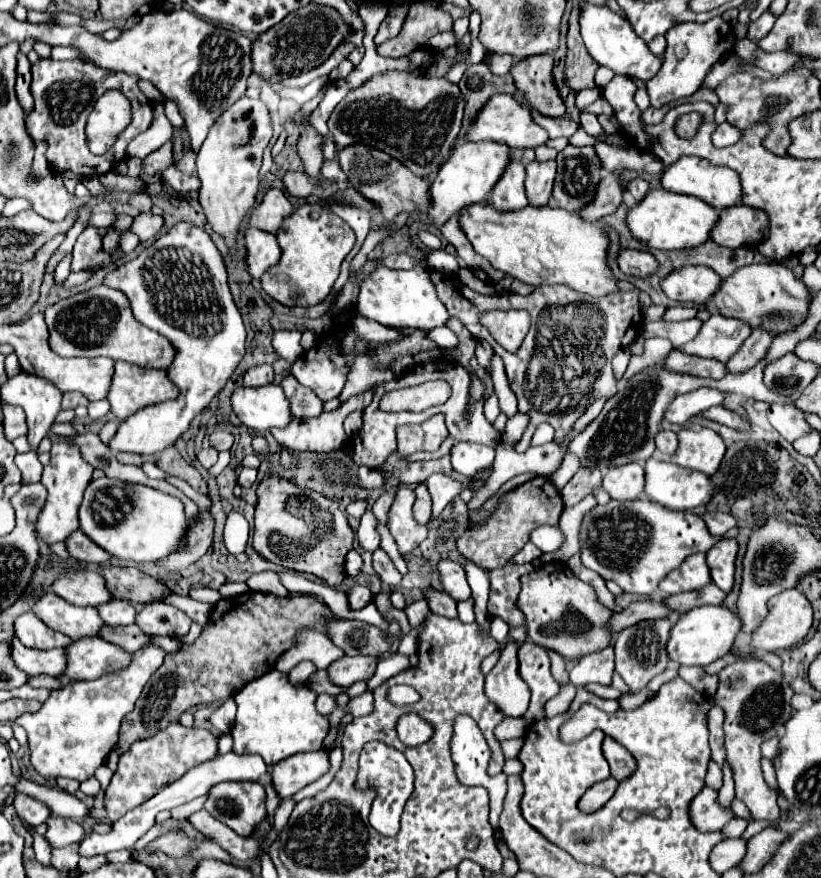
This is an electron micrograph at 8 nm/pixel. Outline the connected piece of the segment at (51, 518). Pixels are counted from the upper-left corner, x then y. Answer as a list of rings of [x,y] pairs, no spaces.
[[[67,439],[53,443],[51,461],[49,461],[49,465],[45,465],[43,479],[41,479],[41,483],[47,489],[47,499],[35,521],[35,531],[41,541],[45,541],[47,545],[51,545],[55,541],[65,541],[65,537],[69,537],[69,533],[73,533],[79,527],[77,507],[83,499],[85,487],[91,481],[91,473],[93,473],[93,467],[83,461],[79,447],[75,443],[69,443]]]

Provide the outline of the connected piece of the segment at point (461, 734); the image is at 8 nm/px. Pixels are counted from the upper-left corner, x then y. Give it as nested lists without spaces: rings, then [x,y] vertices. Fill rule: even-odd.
[[[459,715],[455,719],[455,725],[453,725],[453,737],[451,737],[451,759],[455,763],[455,775],[457,775],[457,781],[466,786],[482,785],[487,791],[489,791],[489,807],[491,807],[491,813],[489,813],[489,823],[493,827],[495,835],[499,837],[500,830],[498,827],[498,821],[501,814],[501,805],[503,805],[503,797],[505,797],[505,791],[507,791],[507,783],[505,783],[505,775],[495,775],[495,777],[489,777],[487,775],[487,765],[489,763],[490,749],[485,743],[485,737],[481,735],[477,723],[473,717],[469,715]]]

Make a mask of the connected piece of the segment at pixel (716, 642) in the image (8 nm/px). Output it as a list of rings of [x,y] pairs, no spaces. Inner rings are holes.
[[[723,605],[695,607],[695,609],[683,613],[679,617],[679,621],[673,625],[671,637],[667,641],[667,655],[671,661],[675,661],[679,665],[705,667],[705,665],[713,663],[715,659],[719,659],[731,651],[735,635],[739,629],[741,629],[739,617],[735,617],[735,613],[729,611],[727,607],[723,607]]]

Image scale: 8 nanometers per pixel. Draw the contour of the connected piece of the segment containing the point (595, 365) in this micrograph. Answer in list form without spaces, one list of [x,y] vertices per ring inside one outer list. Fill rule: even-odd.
[[[431,271],[439,299],[445,303],[447,311],[453,317],[459,317],[463,325],[471,331],[475,339],[485,339],[495,355],[505,363],[505,373],[513,393],[519,399],[519,411],[531,417],[521,441],[515,445],[517,453],[525,453],[531,445],[531,437],[539,423],[549,423],[555,427],[555,439],[573,427],[577,417],[585,407],[597,397],[615,395],[615,377],[611,369],[611,359],[617,351],[629,345],[641,329],[641,311],[639,311],[639,289],[629,293],[611,293],[605,297],[591,297],[579,293],[569,285],[543,285],[537,287],[531,295],[517,295],[513,291],[503,291],[501,295],[477,295],[465,287],[457,277],[447,273]],[[547,307],[557,309],[559,313],[541,313]],[[509,309],[527,309],[531,313],[531,329],[523,339],[519,351],[505,351],[481,325],[481,315],[487,311],[509,311]],[[539,317],[539,321],[537,321]],[[535,321],[537,321],[537,343],[535,343]]]

